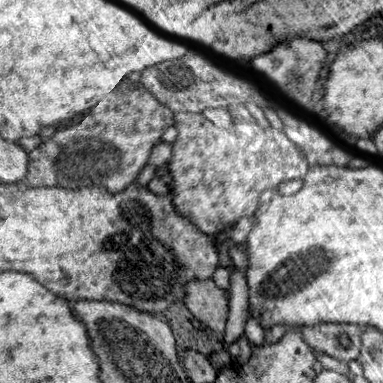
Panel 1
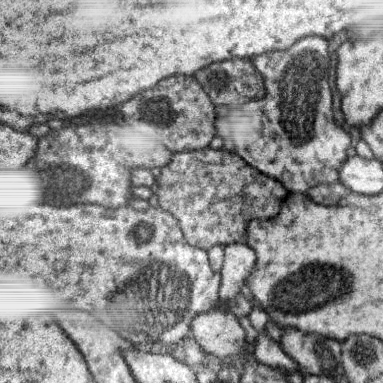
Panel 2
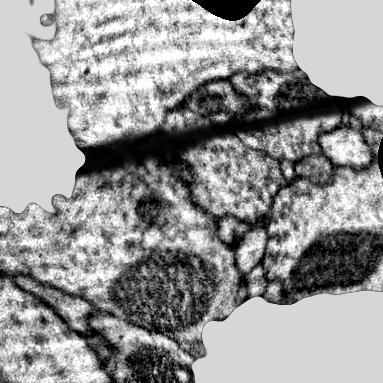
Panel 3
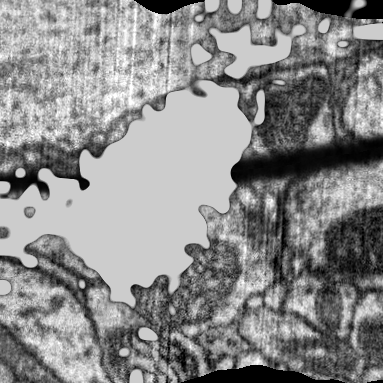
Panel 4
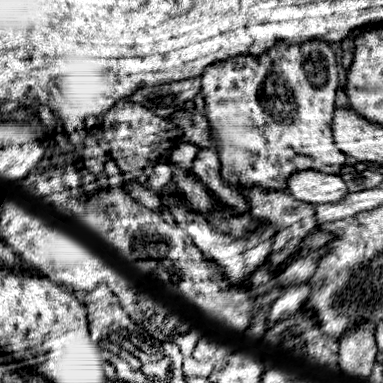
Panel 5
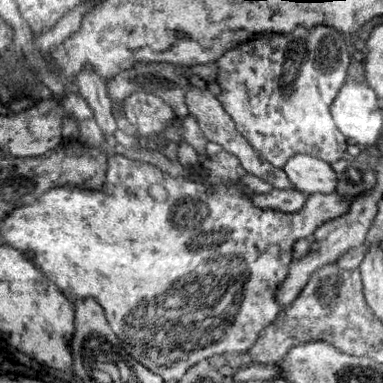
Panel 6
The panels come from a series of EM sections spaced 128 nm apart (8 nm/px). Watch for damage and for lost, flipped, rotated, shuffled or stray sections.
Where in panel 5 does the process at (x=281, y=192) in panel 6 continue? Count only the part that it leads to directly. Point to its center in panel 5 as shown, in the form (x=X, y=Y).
(x=242, y=259)

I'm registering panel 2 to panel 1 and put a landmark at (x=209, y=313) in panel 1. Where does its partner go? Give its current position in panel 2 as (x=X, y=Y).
(x=199, y=334)

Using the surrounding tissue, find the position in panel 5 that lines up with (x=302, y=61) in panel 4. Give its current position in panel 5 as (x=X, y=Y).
(x=303, y=42)

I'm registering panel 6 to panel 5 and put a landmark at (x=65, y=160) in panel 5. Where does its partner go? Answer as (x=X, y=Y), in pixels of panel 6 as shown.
(x=82, y=139)

